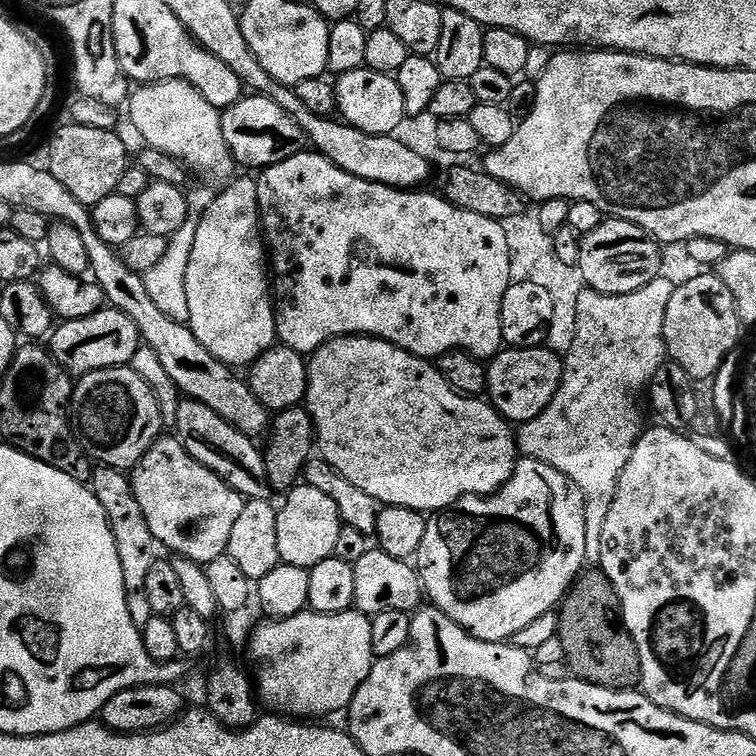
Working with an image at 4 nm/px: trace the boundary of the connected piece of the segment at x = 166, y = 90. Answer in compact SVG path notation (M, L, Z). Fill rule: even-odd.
M163 80L137 87L129 95L126 111L147 147L181 161L195 175L197 172L213 180L216 186L231 181L237 175L238 165L226 146L226 138L222 138L221 109L210 106L210 102L206 102L204 95L192 84L185 80Z

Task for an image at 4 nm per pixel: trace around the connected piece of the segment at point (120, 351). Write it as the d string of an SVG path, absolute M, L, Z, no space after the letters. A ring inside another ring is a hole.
M111 306L101 308L90 318L63 321L51 333L51 340L52 357L76 378L90 374L94 370L123 368L131 365L134 354L142 347L138 326L126 314L122 314L117 308Z

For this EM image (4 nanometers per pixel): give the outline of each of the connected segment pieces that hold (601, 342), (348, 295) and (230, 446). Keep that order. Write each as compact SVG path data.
M661 276L657 277L654 282L650 282L640 290L635 291L634 294L628 295L604 295L601 292L585 288L581 297L578 298L578 317L574 330L574 343L563 357L564 373L562 374L562 382L558 386L558 394L554 394L554 402L550 402L550 406L546 406L546 410L542 410L542 414L538 414L538 418L519 425L518 431L515 433L516 447L521 457L537 460L546 466L554 466L554 470L566 474L566 478L570 478L570 482L574 482L580 493L584 495L584 509L586 510L586 558L584 562L588 566L599 565L600 555L602 554L602 525L606 523L606 514L610 514L610 502L614 502L614 494L618 490L622 470L626 470L626 464L630 462L633 451L636 449L636 443L640 440L642 423L640 424L636 394L642 391L643 388L645 391L649 387L654 374L664 367L668 358L664 340L665 314L670 298L673 297L674 288L675 286L672 283Z
M305 150L263 169L256 180L262 235L270 249L270 272L274 277L274 307L276 309L276 335L285 348L301 354L311 354L328 340L337 336L374 336L388 340L415 356L439 358L447 352L469 352L472 356L491 358L505 347L502 334L502 298L512 285L510 278L510 246L506 246L506 230L503 223L470 210L456 208L435 191L405 190L390 185L364 181L331 164L315 150Z
M181 399L174 432L194 459L223 478L237 494L249 501L256 500L255 502L268 502L273 499L274 493L266 474L264 453L259 447L256 449L257 441L234 430L234 426L230 426L226 418L218 418L218 414L210 410L210 406L202 406L202 402L197 400Z

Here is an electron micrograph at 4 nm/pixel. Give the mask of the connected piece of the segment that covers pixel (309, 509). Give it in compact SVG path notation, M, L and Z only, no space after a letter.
M303 482L297 483L283 500L284 505L279 505L276 513L278 554L281 561L310 570L318 566L318 562L334 556L334 545L338 542L342 525L338 506L334 506L333 500L327 494L322 494L322 490L314 490L314 486Z

